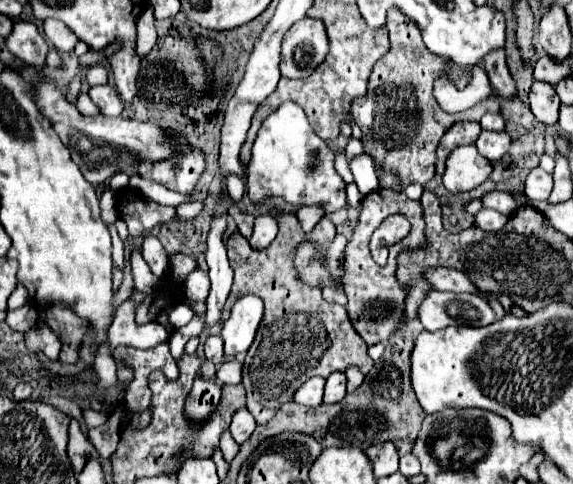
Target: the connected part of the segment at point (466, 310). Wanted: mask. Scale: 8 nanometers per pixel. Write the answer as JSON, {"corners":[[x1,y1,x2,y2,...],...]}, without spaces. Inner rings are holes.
{"corners":[[429,292,419,306,419,318,425,330,435,332,449,326,487,326,497,320,489,302,475,294]]}

